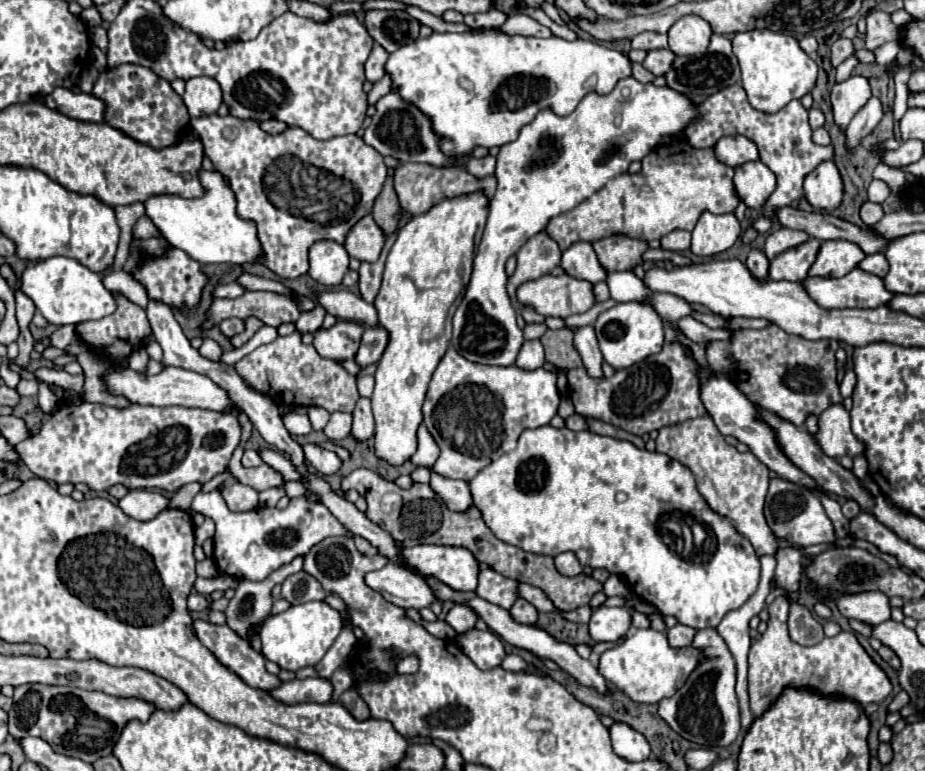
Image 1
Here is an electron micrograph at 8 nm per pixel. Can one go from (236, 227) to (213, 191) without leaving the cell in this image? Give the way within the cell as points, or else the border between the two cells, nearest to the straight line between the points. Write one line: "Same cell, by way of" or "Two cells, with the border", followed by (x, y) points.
Same cell, by way of (227, 209)

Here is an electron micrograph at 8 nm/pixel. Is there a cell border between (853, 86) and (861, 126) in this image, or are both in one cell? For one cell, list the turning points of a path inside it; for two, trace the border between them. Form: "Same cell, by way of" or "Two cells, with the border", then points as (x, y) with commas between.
Two cells, with the border (845, 128), (848, 128), (854, 115), (857, 115), (857, 112), (864, 107), (871, 96)

